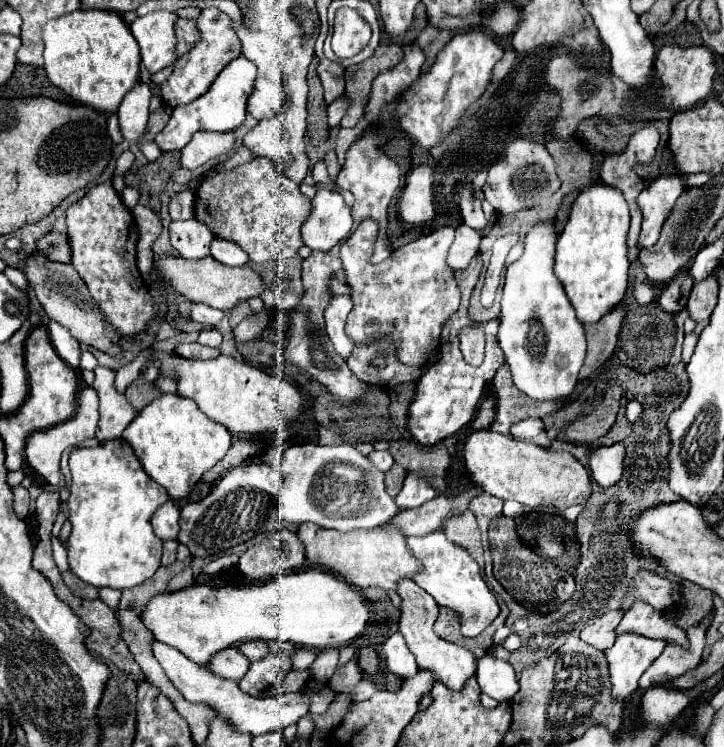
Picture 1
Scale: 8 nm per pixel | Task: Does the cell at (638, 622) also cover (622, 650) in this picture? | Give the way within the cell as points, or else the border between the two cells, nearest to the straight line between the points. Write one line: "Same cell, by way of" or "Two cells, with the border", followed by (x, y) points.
Two cells, with the border (617, 635), (623, 634), (624, 632), (631, 632), (640, 636), (647, 636), (648, 638), (660, 639), (667, 643)

